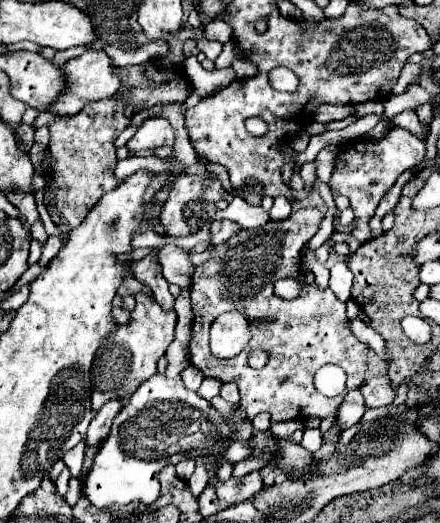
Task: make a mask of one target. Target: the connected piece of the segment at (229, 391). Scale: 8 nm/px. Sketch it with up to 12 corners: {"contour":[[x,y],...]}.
{"contour":[[223,383],[221,397],[229,403],[239,403],[235,383]]}

